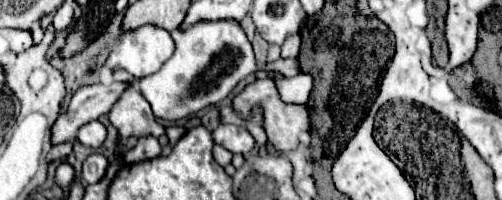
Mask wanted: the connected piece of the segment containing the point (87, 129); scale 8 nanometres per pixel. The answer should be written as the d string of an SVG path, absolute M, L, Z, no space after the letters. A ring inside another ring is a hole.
M100 121L86 123L84 127L80 127L76 139L78 139L84 147L98 149L98 147L104 143L104 139L106 139L106 127L104 127Z

